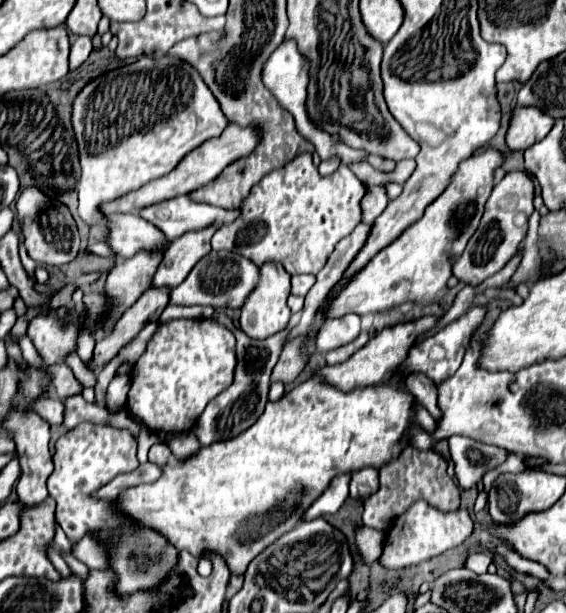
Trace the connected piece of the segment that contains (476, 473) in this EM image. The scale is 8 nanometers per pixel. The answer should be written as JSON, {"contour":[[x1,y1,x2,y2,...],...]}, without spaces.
{"contour":[[452,435,448,437,448,449,450,457,456,467,456,479,460,489,468,491,474,485,478,485,486,473,484,459,498,459,500,465,508,459,510,451,496,445,486,445,482,441,474,441,470,437]]}

